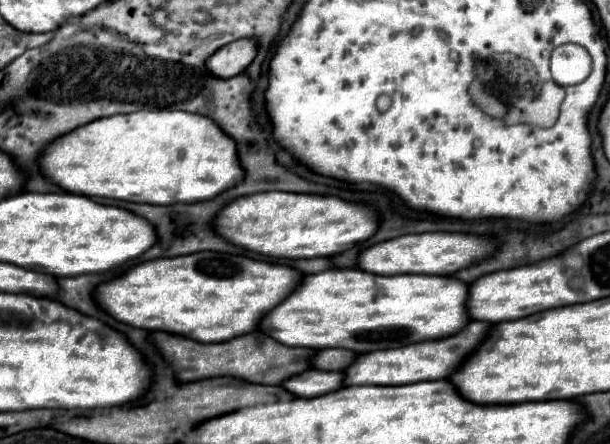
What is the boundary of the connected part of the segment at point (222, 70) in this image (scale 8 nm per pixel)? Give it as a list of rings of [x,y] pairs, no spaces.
[[[237,39],[209,57],[209,69],[217,77],[233,77],[249,67],[257,49],[259,43],[255,39]]]

